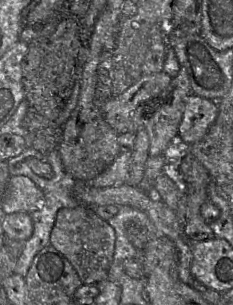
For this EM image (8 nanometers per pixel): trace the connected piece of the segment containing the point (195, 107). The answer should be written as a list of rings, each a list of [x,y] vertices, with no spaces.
[[[189,94],[185,99],[183,117],[178,127],[177,143],[190,146],[200,141],[215,122],[217,115],[216,101]]]

